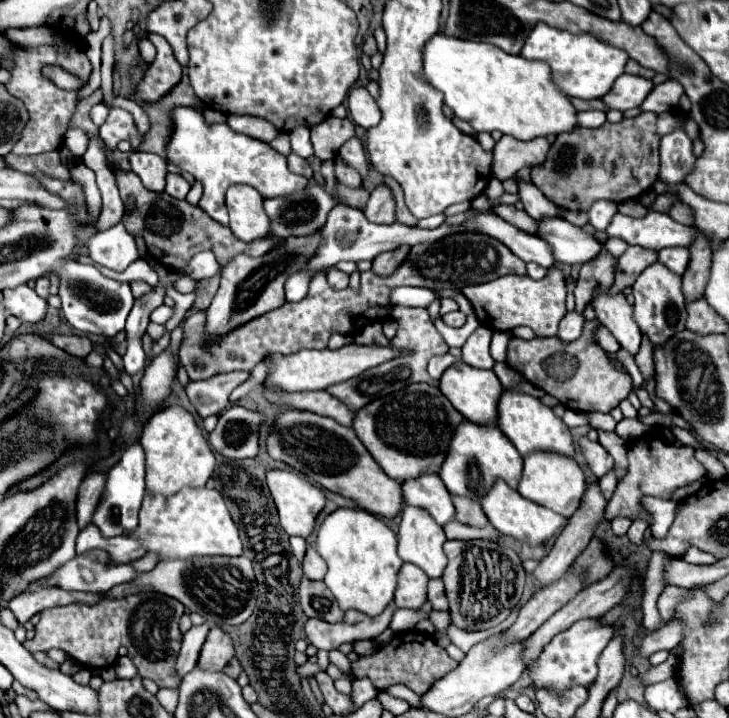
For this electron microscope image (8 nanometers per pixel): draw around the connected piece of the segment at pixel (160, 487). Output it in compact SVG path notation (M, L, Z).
M167 406L157 412L141 434L141 446L147 456L147 490L171 496L185 486L205 486L215 470L215 454L207 444L195 418L181 406Z

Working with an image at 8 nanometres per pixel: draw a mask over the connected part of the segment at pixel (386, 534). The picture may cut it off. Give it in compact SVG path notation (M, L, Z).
M337 508L323 518L315 550L329 566L323 582L337 598L341 610L355 608L367 616L377 616L393 602L397 572L403 560L397 554L395 532L375 514L359 508Z

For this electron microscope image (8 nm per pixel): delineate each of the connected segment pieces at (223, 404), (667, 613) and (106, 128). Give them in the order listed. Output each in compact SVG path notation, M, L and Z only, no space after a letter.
M249 372L221 373L208 380L189 381L185 386L185 392L203 418L211 414L217 416L227 408L227 400L233 388L237 388L247 378Z
M667 586L667 588L661 592L661 596L659 596L659 600L657 600L657 608L659 608L659 614L661 614L661 618L663 618L665 622L669 622L669 620L675 616L677 604L679 604L681 598L685 598L687 594L691 594L691 590L681 588L681 586Z
M111 108L105 124L99 128L101 130L101 138L105 140L105 144L113 150L121 140L129 140L133 150L139 148L141 144L141 136L133 124L133 118L129 112L121 110L121 108Z

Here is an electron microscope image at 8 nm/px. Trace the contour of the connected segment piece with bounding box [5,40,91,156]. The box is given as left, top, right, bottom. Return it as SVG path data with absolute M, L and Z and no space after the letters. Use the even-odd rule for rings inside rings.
M77 40L77 44L71 46L69 52L63 52L59 48L51 48L51 46L39 46L39 48L19 48L15 52L15 68L11 70L11 82L5 84L5 88L9 90L9 94L13 94L15 98L19 98L27 112L29 112L29 122L25 126L25 130L21 132L19 142L13 146L11 154L15 156L29 156L29 154L43 154L43 152L51 152L57 150L63 142L63 134L67 130L67 122L75 110L77 104L77 92L65 92L59 90L57 86L53 86L51 82L47 82L43 76L39 76L39 70L43 64L54 64L61 66L64 70L81 76L85 82L89 80L91 74L91 64L85 56L83 50L83 42Z

